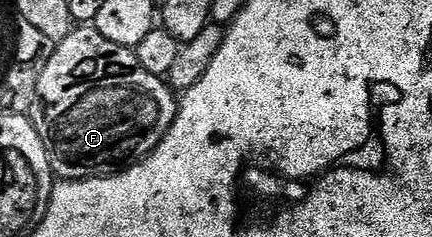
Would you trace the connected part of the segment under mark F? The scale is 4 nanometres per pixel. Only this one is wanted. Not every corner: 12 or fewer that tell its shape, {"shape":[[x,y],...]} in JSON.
{"shape":[[92,25],[35,79],[58,179],[115,174],[167,136],[179,98]]}

